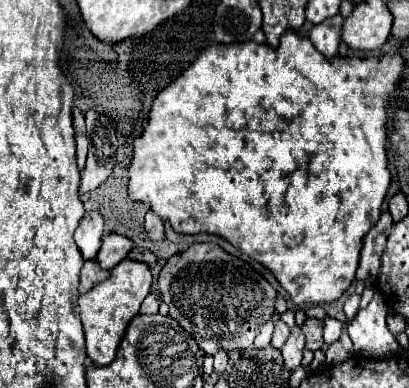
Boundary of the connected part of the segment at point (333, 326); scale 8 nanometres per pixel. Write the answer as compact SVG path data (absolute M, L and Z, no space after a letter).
M325 319L325 343L335 343L337 339L339 339L339 335L341 335L341 327L343 327L343 323L341 321L337 321L337 319Z

